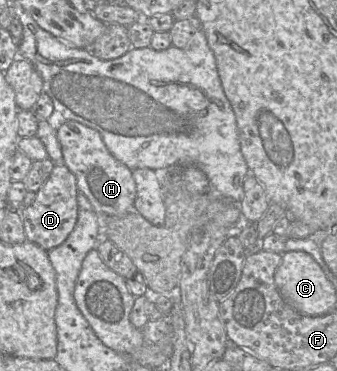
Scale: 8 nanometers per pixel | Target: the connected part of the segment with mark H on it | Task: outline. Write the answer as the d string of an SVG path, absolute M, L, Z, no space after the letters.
M66 120L62 124L62 126L60 126L59 129L57 130L57 138L58 138L58 141L59 141L59 144L61 147L61 151L63 154L64 164L75 175L79 192L86 196L86 198L90 202L92 208L94 209L96 215L98 216L101 223L103 224L103 236L104 236L104 223L107 223L113 219L122 217L125 214L127 214L128 212L130 212L131 210L133 210L134 202L135 202L135 198L136 198L136 185L135 185L133 175L132 175L132 171L127 166L125 166L123 163L121 163L120 161L118 161L117 159L114 158L114 156L109 152L106 145L104 144L104 142L101 138L101 135L96 130L94 130L88 126L85 126L79 122L76 122L73 120Z

